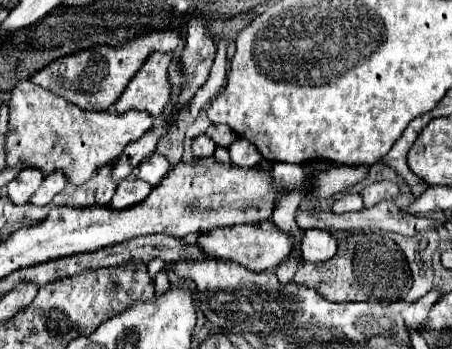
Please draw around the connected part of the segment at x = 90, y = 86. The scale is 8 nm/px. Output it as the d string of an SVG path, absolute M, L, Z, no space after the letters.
M156 31L142 37L132 39L124 47L94 47L88 51L80 51L68 57L62 57L50 65L46 65L42 71L38 71L32 81L36 85L42 85L50 89L52 93L64 97L66 101L72 101L74 105L88 109L88 111L106 111L110 105L118 101L130 79L140 71L140 65L154 53L168 53L174 51L180 43L180 33L176 31Z

